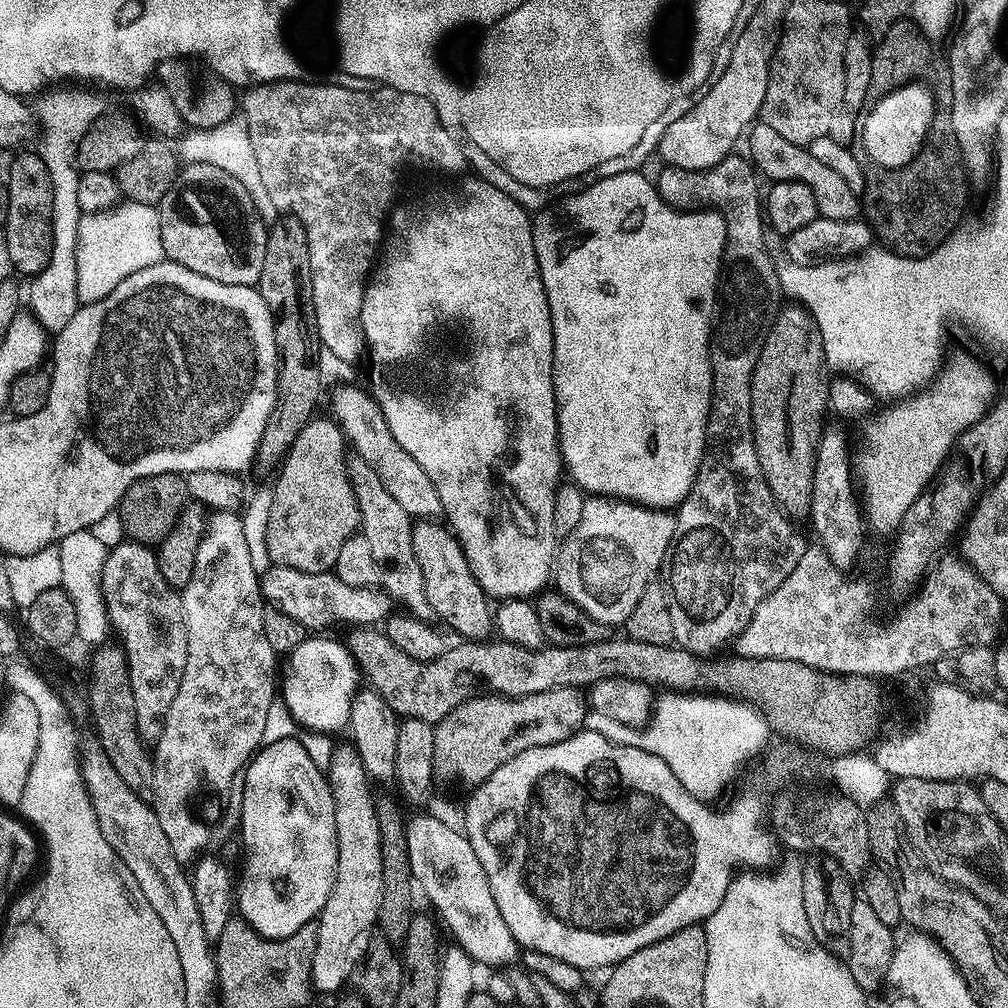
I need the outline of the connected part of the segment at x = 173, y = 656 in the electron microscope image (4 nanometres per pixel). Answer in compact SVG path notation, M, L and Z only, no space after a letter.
M130 539L107 553L101 584L109 622L120 634L118 638L128 659L138 734L144 741L154 742L162 734L170 702L174 702L182 670L186 670L186 622L181 593L162 578L156 552L149 545Z

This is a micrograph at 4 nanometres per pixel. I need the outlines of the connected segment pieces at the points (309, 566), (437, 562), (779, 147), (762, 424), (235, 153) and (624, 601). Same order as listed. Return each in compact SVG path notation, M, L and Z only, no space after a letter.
M313 418L302 426L298 438L290 446L284 463L278 469L280 477L270 488L272 501L266 510L268 521L264 524L264 548L275 566L290 566L290 570L302 570L306 574L331 572L336 567L338 550L342 542L357 533L360 528L360 511L354 498L354 490L348 481L346 465L346 437L335 419Z
M420 518L412 525L414 558L418 558L418 566L422 566L426 602L430 602L432 616L445 620L460 635L457 637L468 642L483 641L489 635L488 628L490 632L494 624L493 609L488 609L489 601L466 562L466 554L459 540L443 523L436 523L440 522L432 518Z
M759 122L753 123L746 136L746 144L747 140L747 159L763 179L765 176L768 182L793 180L810 186L810 190L814 190L814 202L820 216L831 220L855 220L861 215L862 200L858 193L850 190L850 186L846 186L846 181L836 171L830 170L830 166L814 158L814 154L810 154L805 145L786 142L782 134L778 134L771 126Z
M803 306L781 307L768 331L762 354L752 372L750 402L752 433L758 462L776 503L793 521L807 521L812 514L814 466L820 433L826 427L824 411L829 411L829 373L824 362L822 334Z
M239 113L232 117L227 123L216 128L193 129L187 131L184 140L184 152L182 154L189 163L213 164L218 169L230 174L236 178L245 187L246 192L250 194L251 201L254 202L255 209L258 210L259 217L265 227L272 227L280 219L280 213L277 206L271 201L271 197L263 185L262 174L259 173L258 162L255 161L253 147L250 146L249 126L247 125L244 113Z
M589 495L585 499L582 506L582 518L572 532L563 537L559 541L554 557L554 588L561 596L565 596L567 600L579 606L586 614L590 614L590 618L600 620L602 623L609 626L623 625L625 618L630 614L630 610L634 610L634 606L638 602L638 598L642 598L642 594L648 588L649 584L653 583L656 571L661 571L662 565L665 563L666 557L670 552L670 545L674 538L674 530L676 529L676 517L668 510L653 510L645 508L643 504L634 504L626 500L613 499L611 496Z

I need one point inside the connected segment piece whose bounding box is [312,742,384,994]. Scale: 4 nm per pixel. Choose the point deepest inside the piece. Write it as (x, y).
(351, 911)

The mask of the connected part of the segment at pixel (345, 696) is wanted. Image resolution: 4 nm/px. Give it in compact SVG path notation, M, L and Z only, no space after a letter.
M324 634L305 637L294 651L288 654L286 676L282 678L280 696L297 725L309 731L334 734L343 731L349 720L353 698L360 690L362 673L347 645L340 639L326 638Z

